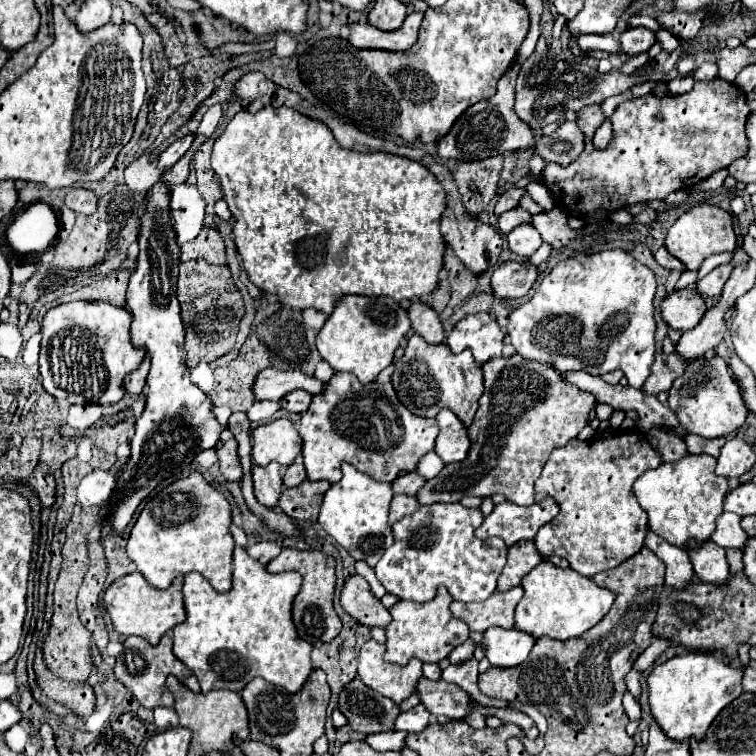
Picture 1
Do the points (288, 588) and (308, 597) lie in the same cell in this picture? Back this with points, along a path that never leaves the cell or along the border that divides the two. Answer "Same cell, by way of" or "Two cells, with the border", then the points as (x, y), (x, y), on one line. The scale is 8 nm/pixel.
Two cells, with the border (266, 565), (270, 573), (297, 571), (298, 575), (303, 577), (301, 591), (293, 602), (292, 617), (298, 635), (314, 647)

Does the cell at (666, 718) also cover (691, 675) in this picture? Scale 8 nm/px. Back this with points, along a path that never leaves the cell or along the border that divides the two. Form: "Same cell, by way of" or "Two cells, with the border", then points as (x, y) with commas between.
Same cell, by way of (686, 679)

